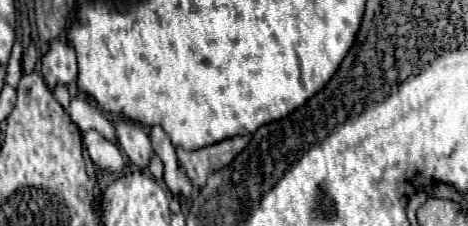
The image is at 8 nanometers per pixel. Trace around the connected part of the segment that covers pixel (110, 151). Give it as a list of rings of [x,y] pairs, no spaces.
[[[96,130],[84,132],[82,138],[84,138],[84,146],[86,146],[92,162],[98,168],[102,168],[102,170],[106,168],[106,170],[112,170],[112,172],[120,172],[124,168],[124,158],[122,158],[120,148],[116,144],[106,140]]]

